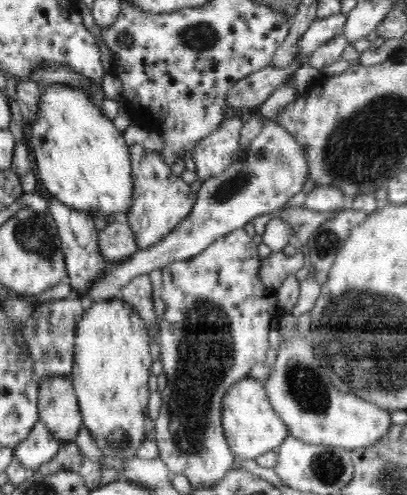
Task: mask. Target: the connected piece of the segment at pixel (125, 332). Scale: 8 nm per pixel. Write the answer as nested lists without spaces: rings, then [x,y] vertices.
[[[120,298],[98,301],[89,304],[89,307],[84,312],[82,320],[78,322],[76,326],[76,338],[74,340],[74,366],[72,366],[72,374],[70,377],[73,382],[73,387],[78,399],[78,406],[80,407],[80,413],[82,413],[82,421],[84,421],[84,427],[90,431],[92,439],[95,444],[100,448],[103,456],[111,460],[128,460],[138,456],[138,449],[146,442],[147,437],[153,436],[154,422],[148,417],[148,398],[153,390],[153,377],[152,374],[152,356],[150,355],[149,343],[150,338],[147,331],[147,324],[138,316],[137,311],[131,304],[124,302]]]

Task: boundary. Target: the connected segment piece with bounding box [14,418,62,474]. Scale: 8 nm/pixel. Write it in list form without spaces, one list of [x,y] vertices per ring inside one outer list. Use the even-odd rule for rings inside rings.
[[[39,418],[28,434],[29,436],[14,450],[18,463],[29,474],[34,474],[40,466],[46,465],[54,459],[59,449],[62,449],[62,444],[52,436],[47,426]]]

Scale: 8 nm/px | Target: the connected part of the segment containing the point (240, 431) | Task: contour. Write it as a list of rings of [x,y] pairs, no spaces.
[[[253,377],[242,378],[228,388],[222,400],[222,429],[233,455],[242,459],[256,459],[270,450],[276,450],[289,436],[288,426],[274,411],[263,383]]]

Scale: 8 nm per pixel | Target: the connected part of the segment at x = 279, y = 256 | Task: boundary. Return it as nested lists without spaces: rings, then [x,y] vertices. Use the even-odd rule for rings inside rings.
[[[301,249],[294,255],[284,254],[283,251],[272,252],[261,260],[259,277],[266,288],[277,290],[288,274],[295,274],[306,266]]]

